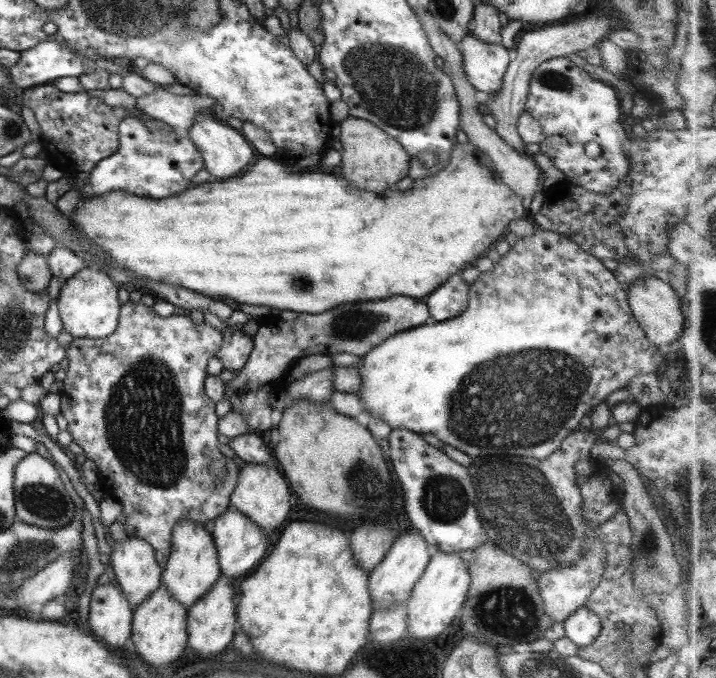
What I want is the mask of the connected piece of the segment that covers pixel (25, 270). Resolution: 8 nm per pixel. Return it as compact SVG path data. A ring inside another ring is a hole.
M27 253L17 266L18 278L30 291L38 292L47 288L51 270L48 257L42 253Z

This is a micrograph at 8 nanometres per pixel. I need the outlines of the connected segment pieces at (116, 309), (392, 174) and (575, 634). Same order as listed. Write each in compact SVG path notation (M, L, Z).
M85 266L65 280L57 296L59 313L64 331L76 338L106 338L118 326L121 304L118 301L119 286L104 271Z
M350 116L339 123L343 145L342 160L337 170L340 176L350 180L352 186L372 194L384 194L386 188L396 188L396 184L407 176L410 168L411 156L404 147L370 121Z
M584 606L577 608L566 618L563 627L565 628L565 635L580 648L594 642L601 631L601 620L596 613L590 612Z

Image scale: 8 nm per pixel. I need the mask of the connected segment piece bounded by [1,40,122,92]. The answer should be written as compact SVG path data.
M49 40L44 41L42 44L39 44L38 46L34 48L30 48L30 50L26 50L21 53L19 62L10 67L9 77L11 78L11 83L9 86L2 87L2 91L8 92L8 88L11 88L11 85L14 84L14 86L18 86L18 88L30 88L33 86L42 86L42 85L48 85L52 81L55 81L56 78L64 78L64 76L70 77L70 76L82 76L84 73L90 73L95 70L106 70L110 75L115 74L118 72L118 70L122 69L121 65L116 64L116 62L113 62L110 58L96 58L96 60L88 60L86 56L76 56L72 50L70 50L70 46L62 46L62 44L58 44L59 42Z

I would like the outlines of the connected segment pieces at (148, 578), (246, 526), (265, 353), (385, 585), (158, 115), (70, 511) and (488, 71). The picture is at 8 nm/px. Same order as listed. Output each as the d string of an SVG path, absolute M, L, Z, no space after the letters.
M126 538L119 543L110 540L112 547L111 562L116 580L128 602L137 607L145 598L148 598L161 584L163 568L158 564L155 557L155 550L151 544L140 538Z
M226 509L209 526L212 539L216 545L221 574L228 580L248 576L266 557L268 550L268 533L251 521L243 512L236 509Z
M398 295L374 302L345 302L330 308L328 312L318 314L297 313L291 322L278 318L275 324L259 327L252 336L254 346L248 362L239 370L234 380L225 383L225 398L230 402L232 412L246 417L246 424L250 428L248 433L273 430L270 394L279 388L278 383L281 381L278 376L292 361L313 354L332 357L338 352L364 357L394 334L424 325L428 316L426 303L420 299Z
M406 532L396 539L386 556L369 572L369 589L374 610L390 608L394 603L402 604L410 596L414 585L425 572L431 559L426 539L417 532Z
M157 86L150 94L137 98L137 108L145 115L165 122L172 128L192 126L198 113L211 111L215 100L206 95L178 95Z
M37 452L28 453L18 462L14 470L13 491L15 494L15 513L18 521L27 525L41 526L42 529L56 530L72 522L75 506L64 489L64 484L54 464L46 461Z
M471 28L458 46L464 58L466 80L480 96L499 91L513 53L506 50L501 43L479 41Z

